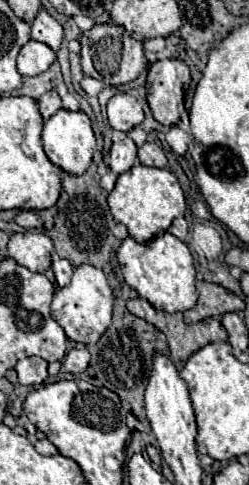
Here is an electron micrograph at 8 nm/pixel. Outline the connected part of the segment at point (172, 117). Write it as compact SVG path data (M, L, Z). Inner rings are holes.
M159 60L149 68L147 102L157 122L163 126L175 126L179 122L189 82L191 74L183 60Z

